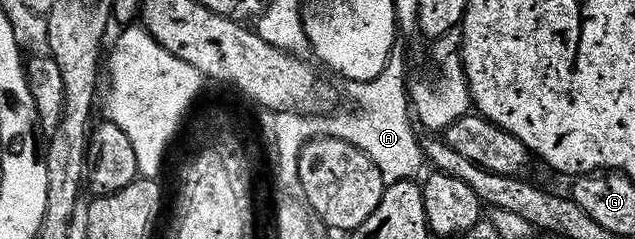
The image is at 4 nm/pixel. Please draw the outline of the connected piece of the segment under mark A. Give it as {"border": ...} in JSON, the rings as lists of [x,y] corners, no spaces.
{"border":[[[397,39],[390,52],[385,71],[372,81],[347,79],[343,90],[357,97],[357,107],[361,107],[361,119],[367,119],[367,147],[362,150],[369,154],[381,171],[382,181],[388,185],[398,185],[412,180],[425,165],[422,142],[417,141],[413,131],[413,111],[408,95],[407,47],[403,40]]]}

